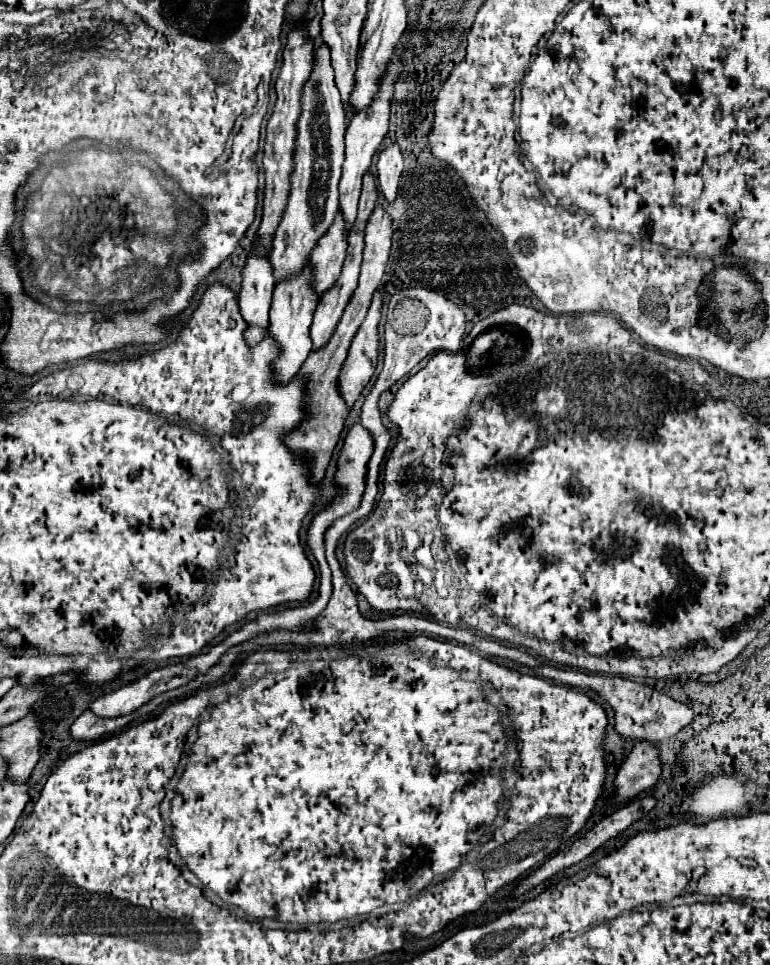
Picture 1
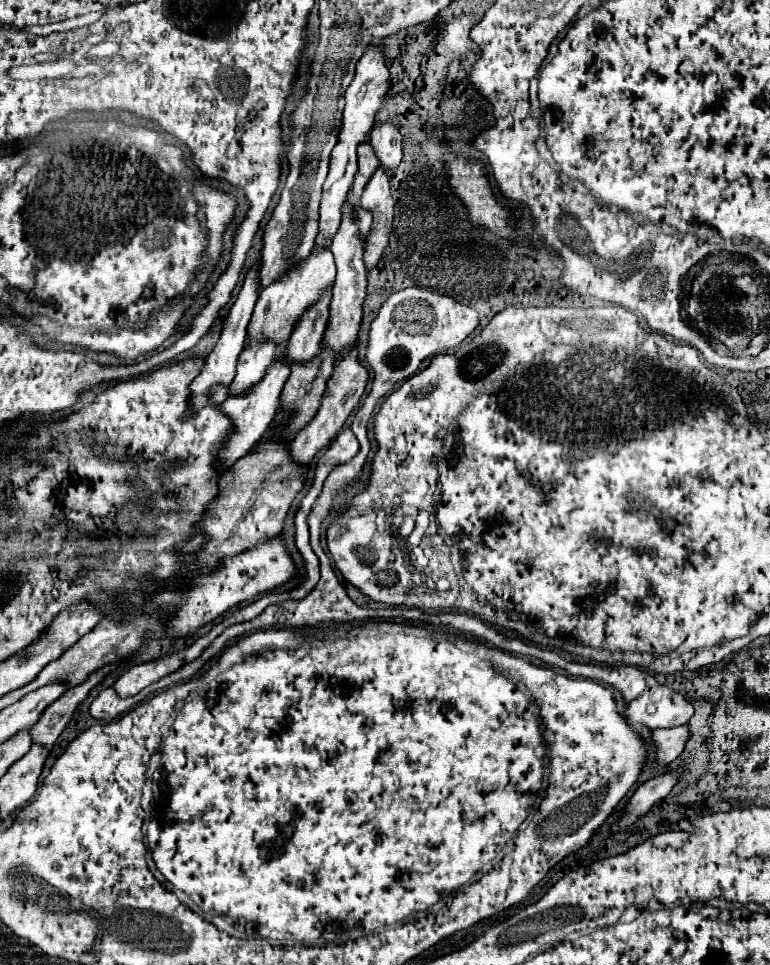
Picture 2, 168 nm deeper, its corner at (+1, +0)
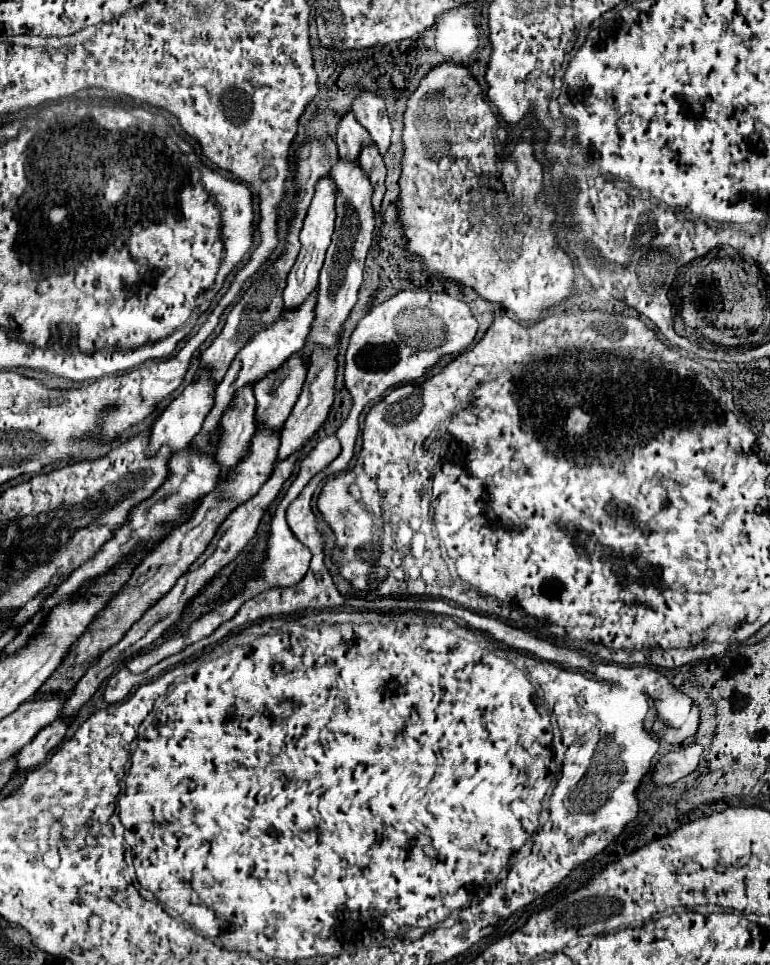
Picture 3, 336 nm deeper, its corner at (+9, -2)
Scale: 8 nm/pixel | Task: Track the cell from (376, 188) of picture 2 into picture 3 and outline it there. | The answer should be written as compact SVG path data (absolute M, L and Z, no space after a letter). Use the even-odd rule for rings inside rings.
M368 146L360 152L360 168L364 170L364 174L368 174L368 180L372 182L372 188L374 188L372 208L374 208L374 212L380 212L380 204L386 194L386 186L384 186L386 166L384 166L382 156L376 146Z

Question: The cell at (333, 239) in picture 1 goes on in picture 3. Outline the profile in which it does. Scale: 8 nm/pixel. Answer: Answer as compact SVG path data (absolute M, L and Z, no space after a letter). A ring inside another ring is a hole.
M300 350L280 366L280 370L272 370L254 386L256 394L256 416L268 424L270 428L282 428L286 422L296 398L300 396L306 370L304 358L300 358Z

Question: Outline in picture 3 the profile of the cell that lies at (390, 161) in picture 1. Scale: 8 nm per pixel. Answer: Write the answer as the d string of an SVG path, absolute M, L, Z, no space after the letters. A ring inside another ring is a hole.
M364 92L354 100L352 110L356 114L356 120L370 132L370 138L378 146L380 154L384 154L390 148L390 136L392 136L392 126L388 122L384 100Z

